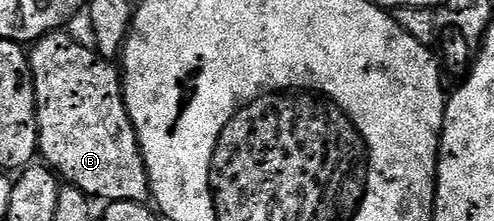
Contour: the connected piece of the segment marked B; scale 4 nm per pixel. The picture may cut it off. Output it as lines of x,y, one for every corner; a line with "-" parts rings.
49,32
35,41
28,52
36,99
39,159
65,185
82,190
89,198
145,203
150,196
148,175
124,105
121,69
103,60
95,47
76,44
75,38
66,33

